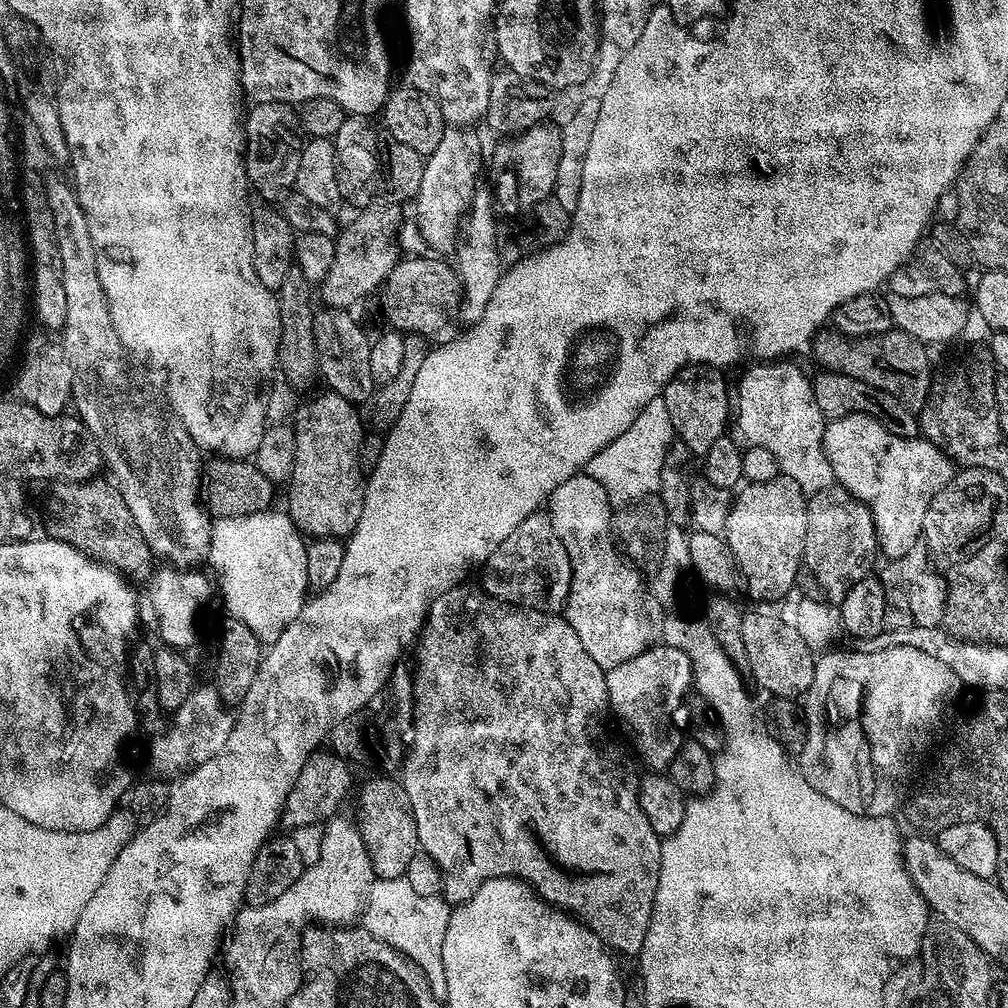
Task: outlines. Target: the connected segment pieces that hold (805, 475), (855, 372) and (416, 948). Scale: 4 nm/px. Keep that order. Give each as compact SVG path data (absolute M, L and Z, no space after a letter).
M756 362L744 372L744 377L734 384L734 408L740 413L735 413L734 424L740 427L742 435L748 439L749 445L757 444L770 454L778 462L783 475L794 478L798 486L805 494L811 494L818 490L826 490L834 483L836 475L830 466L830 462L824 453L824 415L818 410L818 402L814 402L811 379L796 364L792 362Z
M821 330L816 333L810 352L816 355L821 369L841 372L878 390L894 394L902 406L913 410L923 408L928 391L932 388L934 371L928 361L929 349L910 334L899 330L889 330L883 336L856 339L843 336L835 330Z
M406 878L373 879L362 909L362 927L369 936L401 952L424 975L436 1000L447 1001L446 970L442 966L442 942L450 908L440 896L423 896L414 891Z

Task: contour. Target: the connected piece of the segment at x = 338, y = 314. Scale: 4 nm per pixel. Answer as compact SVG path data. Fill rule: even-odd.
M321 310L312 321L314 346L316 347L316 371L324 379L327 391L346 398L350 403L364 406L371 401L377 387L374 374L370 374L370 350L372 340L355 320L351 311Z

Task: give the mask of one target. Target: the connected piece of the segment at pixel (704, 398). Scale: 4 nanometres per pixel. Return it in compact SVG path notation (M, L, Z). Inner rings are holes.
M691 364L678 370L662 393L664 409L666 414L670 414L675 439L684 442L693 457L703 458L710 446L725 435L727 428L724 427L730 424L730 384L724 381L724 376L725 373L719 368L712 368L708 364Z

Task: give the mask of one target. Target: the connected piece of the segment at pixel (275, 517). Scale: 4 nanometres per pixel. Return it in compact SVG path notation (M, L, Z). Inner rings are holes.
M285 511L218 518L210 529L207 561L218 576L227 613L250 628L262 645L276 640L306 602L306 542Z

